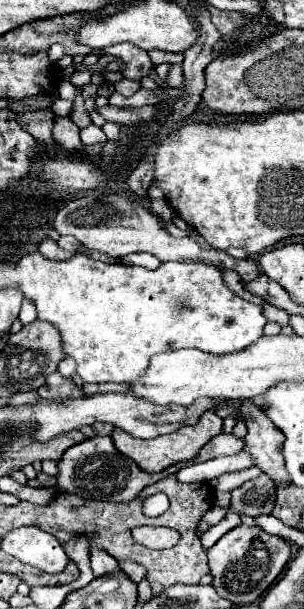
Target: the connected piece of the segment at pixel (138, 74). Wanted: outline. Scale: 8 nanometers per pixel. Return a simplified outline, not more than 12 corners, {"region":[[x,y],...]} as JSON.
{"region":[[134,45],[104,49],[126,63],[126,79],[142,79],[152,69],[148,53]]}

